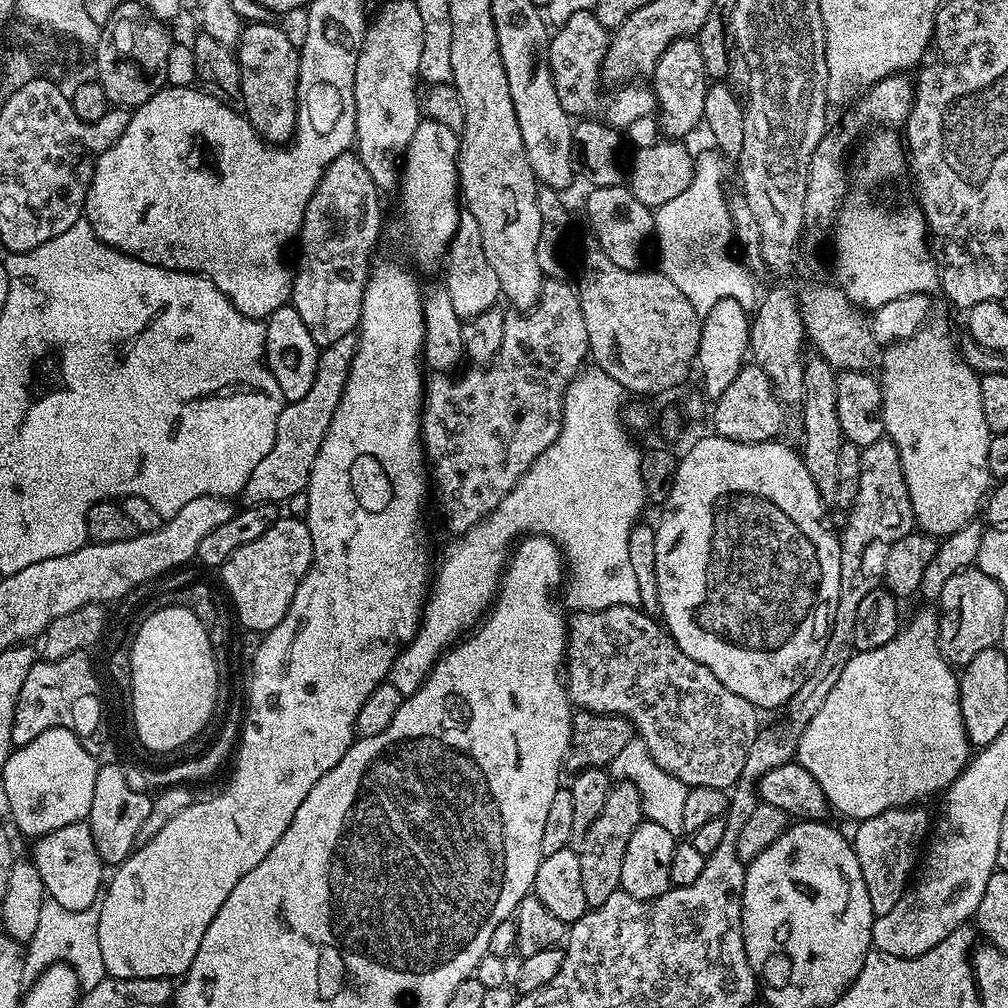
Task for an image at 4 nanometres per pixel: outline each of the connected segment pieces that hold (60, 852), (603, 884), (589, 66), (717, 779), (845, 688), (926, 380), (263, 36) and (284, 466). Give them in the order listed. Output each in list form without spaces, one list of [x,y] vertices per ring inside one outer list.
[[[64,822],[60,825],[64,832],[55,828],[56,836],[51,836],[49,832],[45,834],[48,840],[56,840],[56,844],[52,844],[52,848],[40,856],[38,874],[44,883],[45,893],[51,894],[51,900],[58,902],[58,906],[66,906],[66,910],[86,910],[93,907],[101,895],[106,880],[106,865],[100,857],[98,846],[94,846],[94,834],[87,823]]]
[[[627,782],[613,783],[606,794],[606,806],[602,806],[602,814],[594,818],[594,826],[586,830],[584,845],[578,849],[582,866],[582,894],[586,894],[589,909],[602,906],[610,894],[621,891],[622,858],[626,858],[626,842],[630,842],[630,834],[634,834],[643,819],[644,807],[636,787]]]
[[[595,11],[576,13],[565,24],[551,33],[549,42],[549,68],[552,71],[554,89],[564,111],[572,118],[584,118],[600,104],[600,84],[604,55],[608,50],[609,29],[598,22]]]
[[[610,606],[606,610],[576,612],[573,617],[568,620],[566,653],[566,687],[573,705],[581,711],[627,718],[637,737],[646,743],[654,762],[688,787],[731,789],[760,729],[760,714],[753,704],[726,690],[702,662],[694,662],[690,654],[676,645],[663,623],[649,616],[643,607]]]
[[[920,612],[909,624],[907,621],[901,627],[900,633],[894,638],[890,638],[890,642],[886,642],[886,646],[878,646],[878,650],[869,652],[857,651],[856,655],[850,658],[850,662],[846,662],[846,670],[842,670],[842,675],[838,677],[838,683],[835,684],[834,690],[830,690],[830,694],[827,695],[826,702],[819,708],[818,714],[810,719],[809,724],[800,734],[794,757],[795,763],[801,764],[803,768],[810,770],[810,774],[814,774],[814,778],[822,786],[822,790],[828,798],[829,805],[835,811],[837,808],[842,815],[849,816],[852,822],[869,820],[874,818],[874,814],[882,814],[891,808],[919,805],[924,802],[920,800],[926,799],[927,796],[932,796],[935,792],[940,794],[947,790],[959,778],[962,769],[968,765],[970,745],[962,722],[960,681],[953,665],[949,664],[948,659],[942,654],[939,642],[940,621],[937,613],[932,612]]]
[[[931,324],[921,327],[907,340],[889,344],[883,349],[878,361],[878,379],[884,407],[884,430],[900,455],[916,524],[919,531],[929,536],[945,538],[977,519],[976,511],[979,508],[981,511],[989,495],[986,450],[990,433],[986,426],[986,414],[982,414],[980,376],[976,369],[969,366],[958,348],[952,345],[947,330],[940,324]]]
[[[248,22],[243,25],[239,40],[234,45],[236,61],[242,76],[243,115],[265,140],[276,146],[284,146],[296,135],[296,99],[300,81],[300,49],[297,41],[292,41],[278,25],[273,22]]]
[[[355,335],[343,336],[338,338],[338,342],[330,342],[330,346],[320,349],[314,383],[310,385],[310,391],[303,398],[285,403],[282,414],[278,418],[274,446],[270,454],[266,454],[266,458],[262,458],[258,466],[254,466],[254,474],[250,474],[244,487],[242,499],[245,505],[279,505],[281,502],[287,502],[294,494],[307,489],[314,458],[334,418],[334,410],[342,398],[346,378],[352,369],[352,359],[356,353],[357,343]]]

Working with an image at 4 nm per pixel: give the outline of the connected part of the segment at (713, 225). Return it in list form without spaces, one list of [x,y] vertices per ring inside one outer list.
[[[712,152],[697,155],[696,173],[690,186],[686,186],[678,198],[670,198],[670,202],[655,209],[654,244],[660,247],[658,268],[682,294],[686,294],[686,298],[690,298],[690,306],[698,313],[709,312],[722,299],[734,299],[752,310],[758,303],[757,281],[736,256],[728,253],[728,243],[731,245],[734,239],[729,197],[724,194],[725,161]]]

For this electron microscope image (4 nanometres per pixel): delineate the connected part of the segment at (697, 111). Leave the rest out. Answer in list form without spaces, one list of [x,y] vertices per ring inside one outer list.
[[[677,38],[662,54],[650,77],[650,87],[656,93],[660,128],[668,138],[684,138],[704,119],[704,99],[708,93],[710,77],[702,62],[702,50],[692,38]]]

